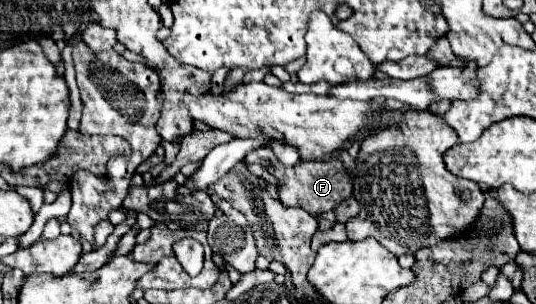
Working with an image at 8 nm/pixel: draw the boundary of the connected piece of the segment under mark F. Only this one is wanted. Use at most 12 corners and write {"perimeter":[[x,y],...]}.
{"perimeter":[[256,152],[280,182],[280,202],[318,214],[352,196],[338,158],[284,166]]}

